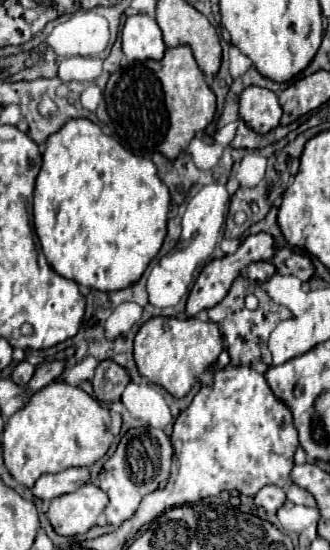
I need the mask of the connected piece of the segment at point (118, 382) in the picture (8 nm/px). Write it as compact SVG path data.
M107 359L97 365L95 377L91 383L93 383L93 393L99 401L113 403L113 401L121 399L121 393L129 381L131 379L129 379L127 371L121 365Z

